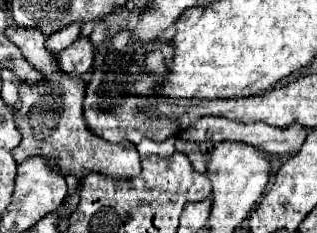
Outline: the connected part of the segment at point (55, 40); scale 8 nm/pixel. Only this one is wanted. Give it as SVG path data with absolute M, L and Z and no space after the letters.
M71 24L71 26L67 26L67 28L63 28L63 30L55 32L55 34L51 34L47 38L47 50L51 50L51 52L57 54L57 52L65 50L67 46L71 46L77 40L77 36L79 36L79 26L81 24Z

